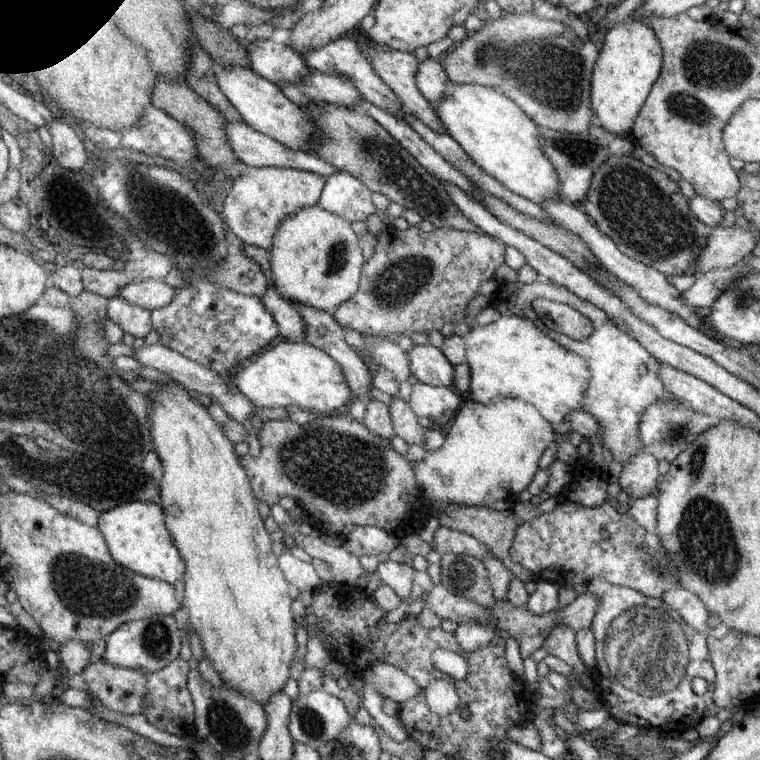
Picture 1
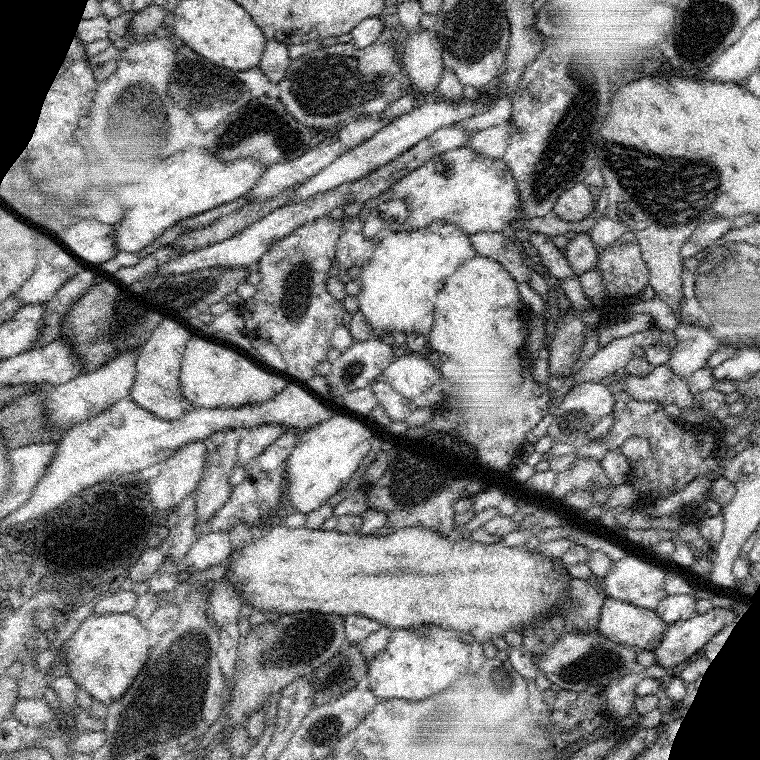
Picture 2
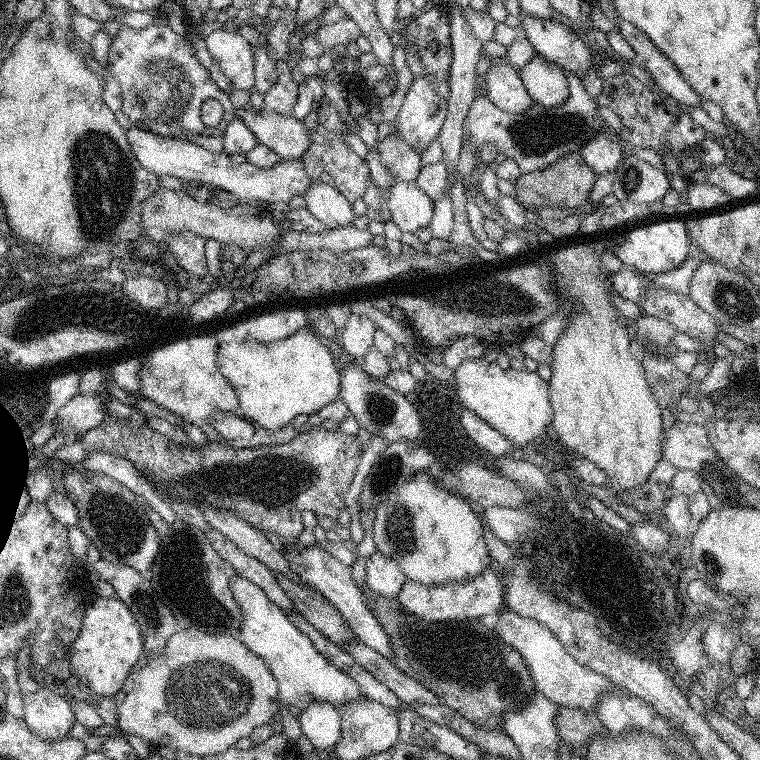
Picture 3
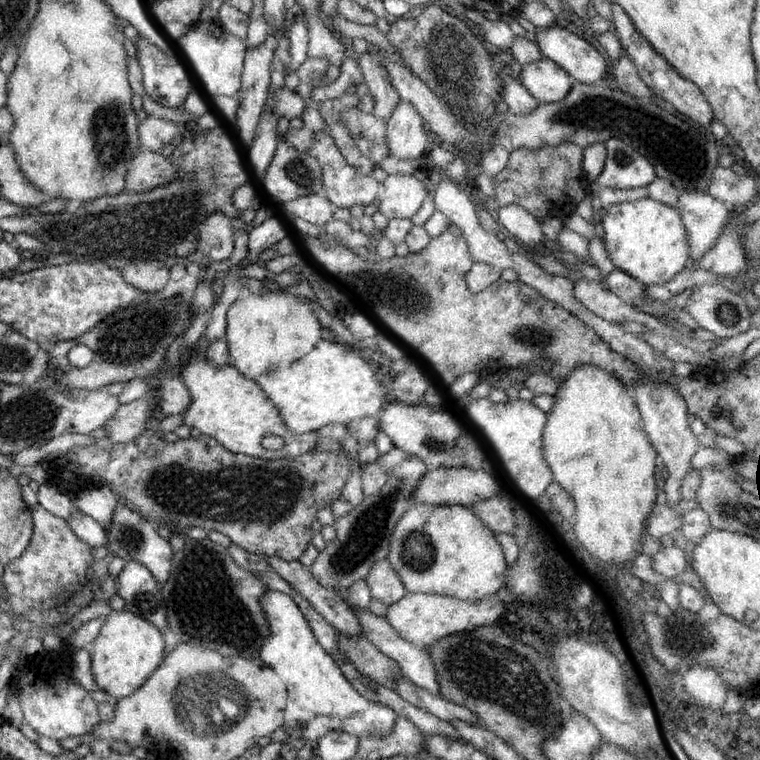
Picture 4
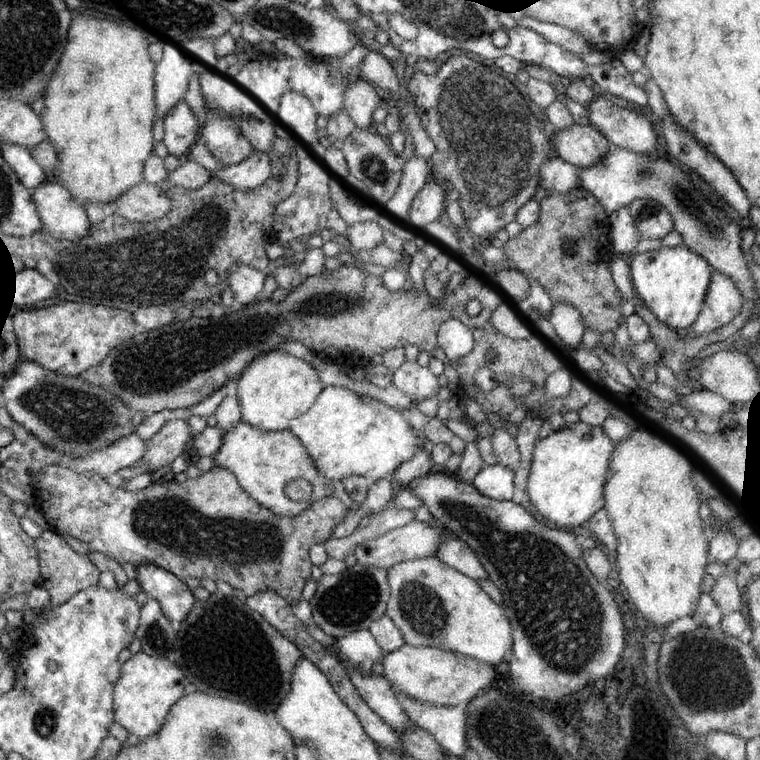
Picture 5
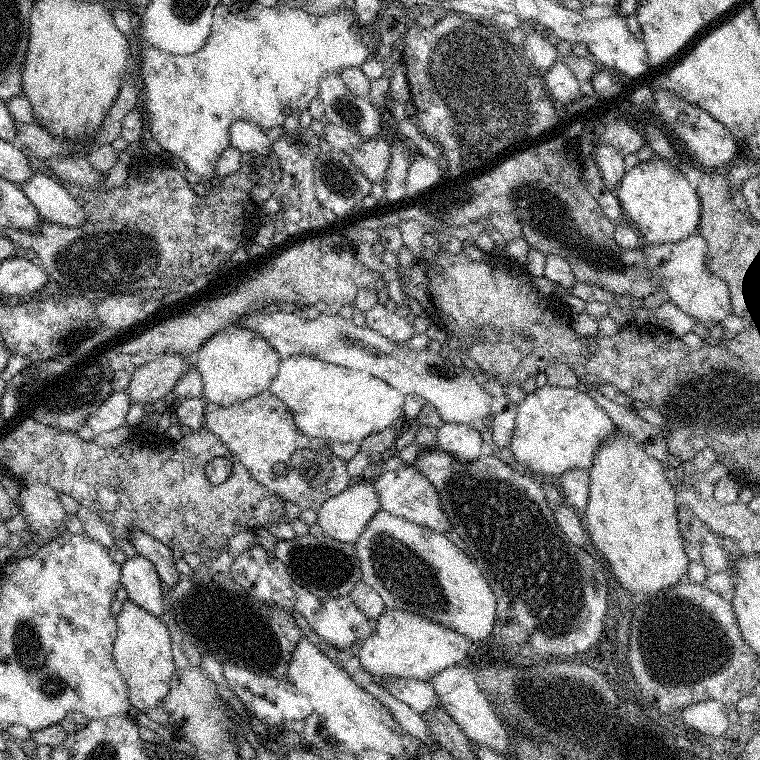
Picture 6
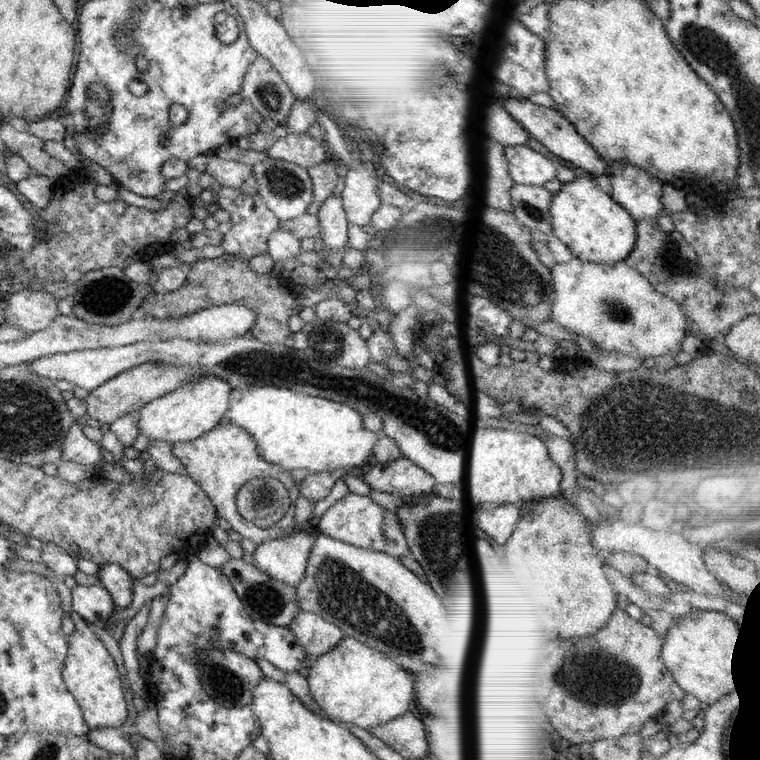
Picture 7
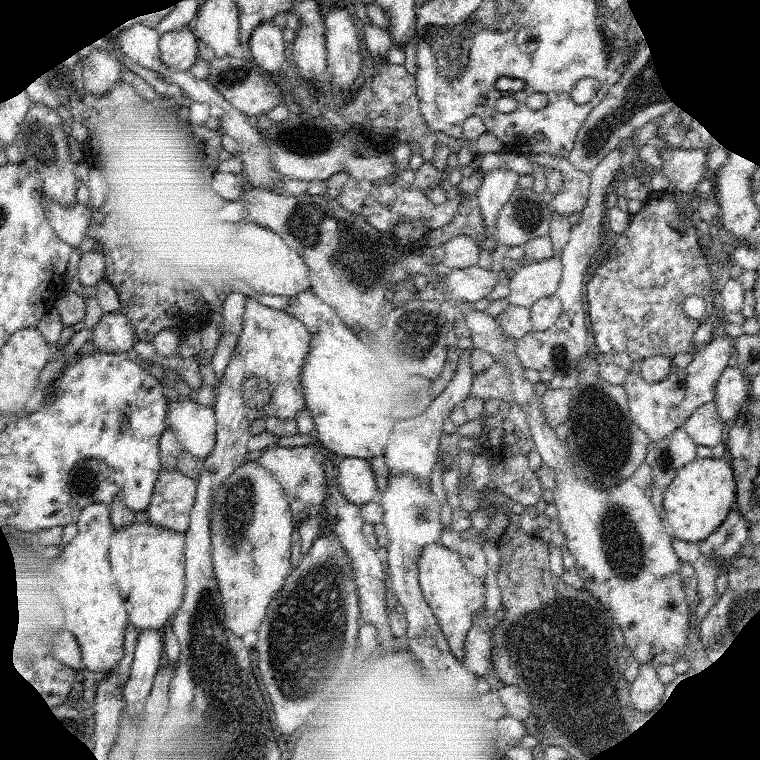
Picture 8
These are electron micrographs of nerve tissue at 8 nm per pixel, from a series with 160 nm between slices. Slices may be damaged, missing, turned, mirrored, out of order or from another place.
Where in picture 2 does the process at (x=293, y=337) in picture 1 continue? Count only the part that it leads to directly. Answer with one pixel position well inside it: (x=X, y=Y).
(x=251, y=443)

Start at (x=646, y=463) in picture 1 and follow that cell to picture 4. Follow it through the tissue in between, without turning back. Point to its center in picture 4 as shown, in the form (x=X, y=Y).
(x=152, y=277)

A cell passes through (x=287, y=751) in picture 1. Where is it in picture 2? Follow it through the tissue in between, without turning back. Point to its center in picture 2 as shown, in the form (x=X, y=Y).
(x=637, y=628)

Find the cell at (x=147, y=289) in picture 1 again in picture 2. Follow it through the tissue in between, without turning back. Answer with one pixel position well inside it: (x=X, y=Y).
(x=211, y=493)

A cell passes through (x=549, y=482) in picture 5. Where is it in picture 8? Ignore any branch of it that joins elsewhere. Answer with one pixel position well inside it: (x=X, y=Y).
(x=454, y=596)

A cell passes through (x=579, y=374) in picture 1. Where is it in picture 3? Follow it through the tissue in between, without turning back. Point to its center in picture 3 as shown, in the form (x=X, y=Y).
(x=274, y=383)

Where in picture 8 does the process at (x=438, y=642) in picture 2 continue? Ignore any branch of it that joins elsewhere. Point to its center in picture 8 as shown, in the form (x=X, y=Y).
(x=699, y=497)

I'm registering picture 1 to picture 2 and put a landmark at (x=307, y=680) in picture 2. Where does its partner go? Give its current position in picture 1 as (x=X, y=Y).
(x=72, y=458)

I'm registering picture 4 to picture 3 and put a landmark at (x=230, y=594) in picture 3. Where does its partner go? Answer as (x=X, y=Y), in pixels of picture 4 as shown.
(x=237, y=599)

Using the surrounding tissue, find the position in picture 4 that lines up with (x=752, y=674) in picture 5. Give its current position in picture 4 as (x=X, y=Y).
(x=722, y=640)

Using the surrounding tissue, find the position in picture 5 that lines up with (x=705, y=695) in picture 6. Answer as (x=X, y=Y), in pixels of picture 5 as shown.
(x=723, y=739)

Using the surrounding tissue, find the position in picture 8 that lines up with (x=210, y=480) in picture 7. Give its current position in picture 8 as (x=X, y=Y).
(x=242, y=333)

